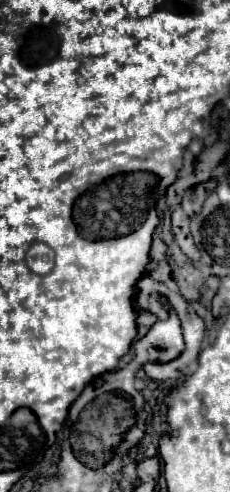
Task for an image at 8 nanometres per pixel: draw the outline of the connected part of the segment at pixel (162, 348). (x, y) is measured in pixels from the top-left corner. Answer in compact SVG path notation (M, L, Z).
M171 311L169 319L157 321L143 339L133 343L135 359L129 363L133 367L143 367L145 363L169 363L177 359L183 351L183 333L177 315Z

